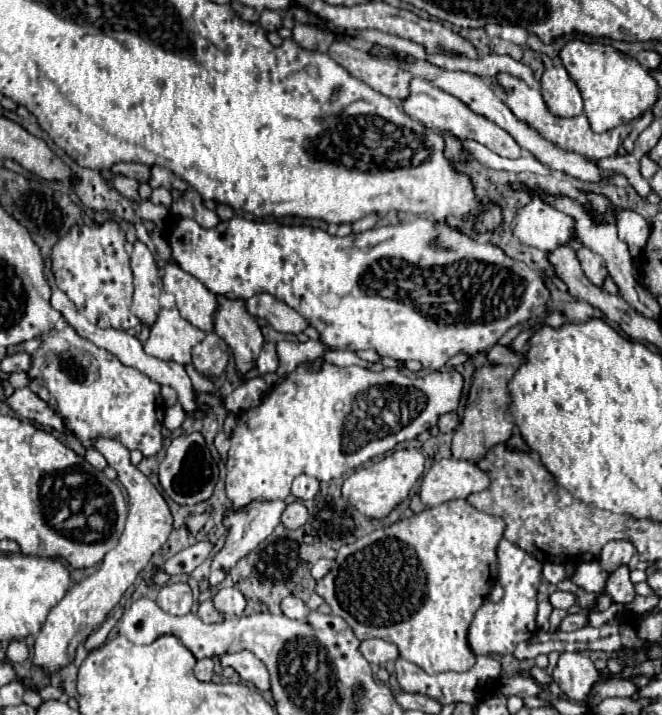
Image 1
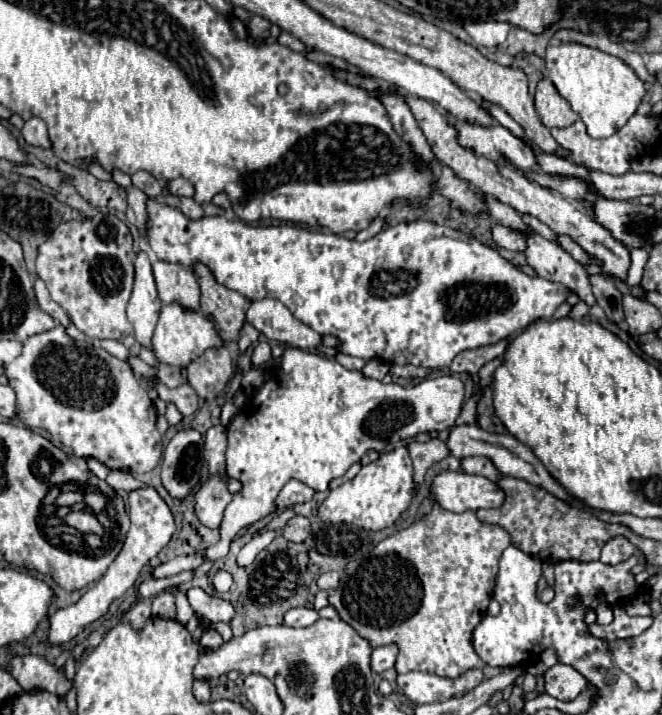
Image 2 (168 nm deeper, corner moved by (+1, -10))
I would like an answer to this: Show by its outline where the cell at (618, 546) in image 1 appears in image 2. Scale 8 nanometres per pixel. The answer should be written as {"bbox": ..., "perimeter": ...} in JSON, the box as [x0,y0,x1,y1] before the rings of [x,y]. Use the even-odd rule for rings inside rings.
{"bbox":[601,536,635,566],"perimeter":[[[619,536],[615,540],[609,540],[603,546],[603,550],[601,550],[601,562],[609,564],[609,566],[617,566],[617,564],[629,560],[633,554],[635,554],[635,546],[627,538]]]}

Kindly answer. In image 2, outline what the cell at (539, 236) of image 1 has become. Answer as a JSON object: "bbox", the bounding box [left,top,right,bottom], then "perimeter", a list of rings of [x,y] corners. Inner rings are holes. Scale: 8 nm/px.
{"bbox":[493,226,527,252],"perimeter":[[[493,226],[493,240],[497,242],[497,246],[505,248],[505,250],[515,250],[515,252],[525,252],[527,250],[527,236],[511,230],[507,226]]]}

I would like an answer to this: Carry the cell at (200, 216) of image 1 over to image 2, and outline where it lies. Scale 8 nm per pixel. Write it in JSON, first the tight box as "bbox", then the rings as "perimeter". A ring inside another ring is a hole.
{"bbox":[169,198,203,220],"perimeter":[[[169,198],[171,202],[175,202],[175,206],[189,218],[189,220],[199,220],[203,218],[203,208],[193,200],[193,198]]]}

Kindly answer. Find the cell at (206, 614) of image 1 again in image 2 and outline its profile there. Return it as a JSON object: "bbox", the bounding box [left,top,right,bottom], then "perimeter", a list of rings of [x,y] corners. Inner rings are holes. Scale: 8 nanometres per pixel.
{"bbox":[199,620,223,648],"perimeter":[[[203,620],[203,626],[201,628],[203,628],[203,636],[199,640],[201,648],[219,648],[219,644],[223,644],[221,634],[215,628],[211,628],[211,622],[209,620]]]}

